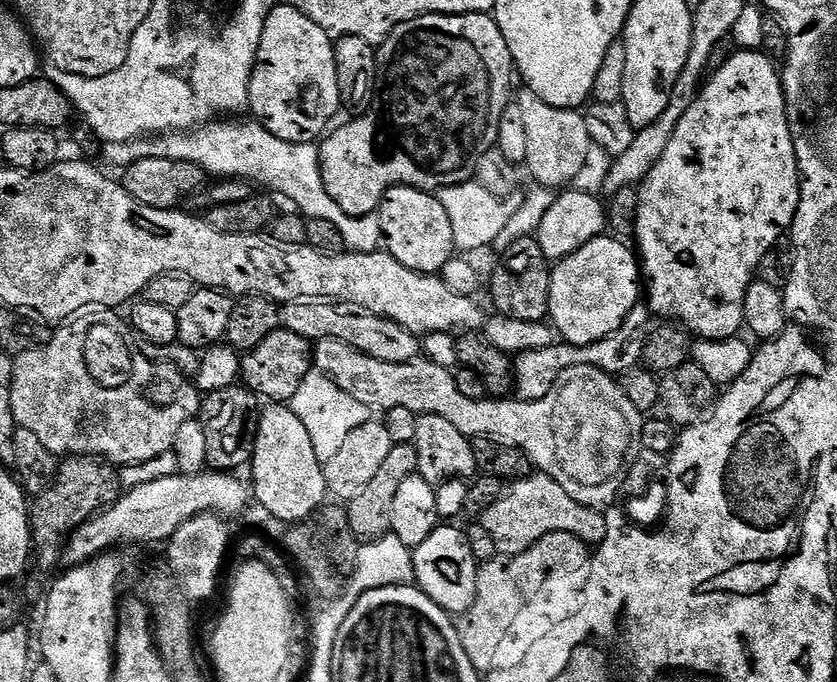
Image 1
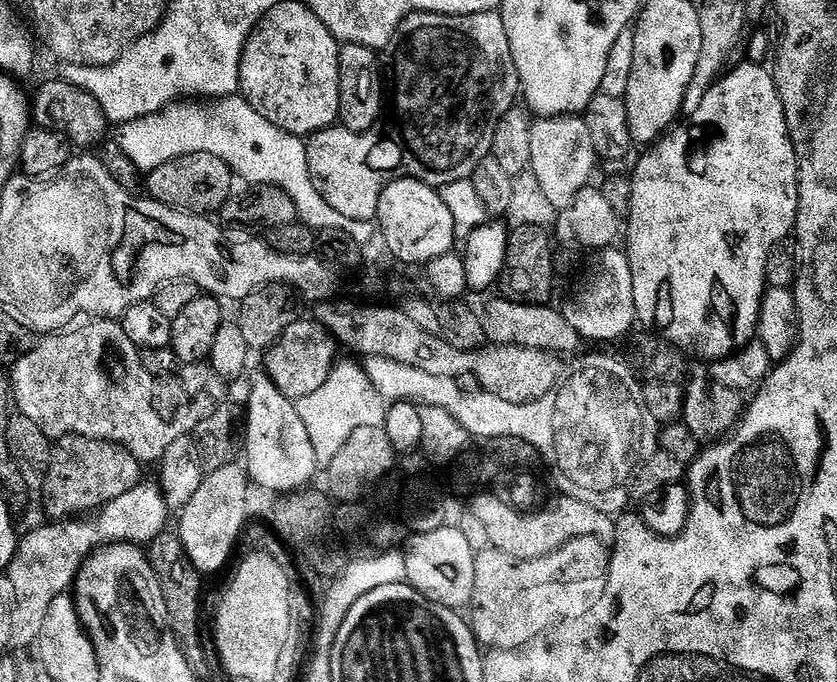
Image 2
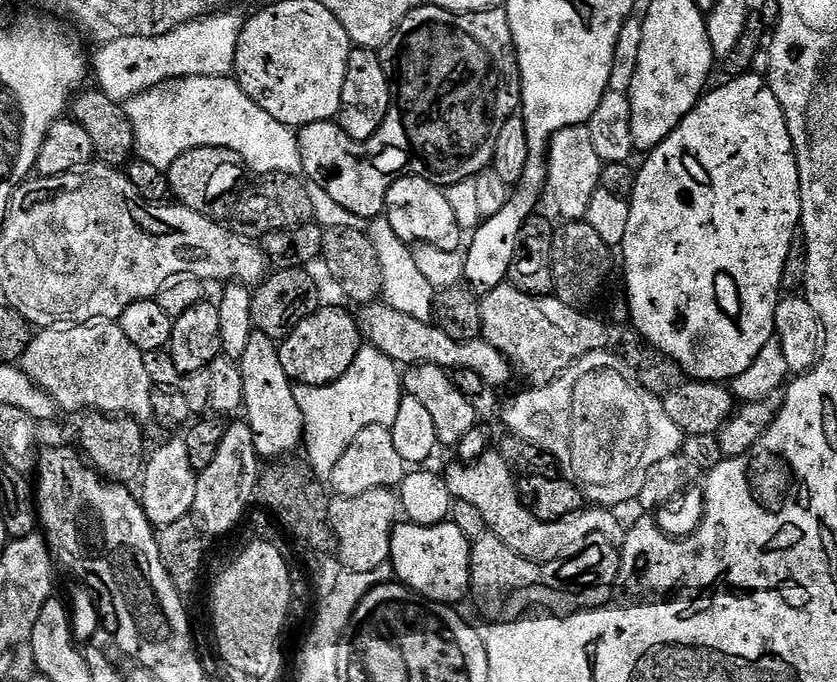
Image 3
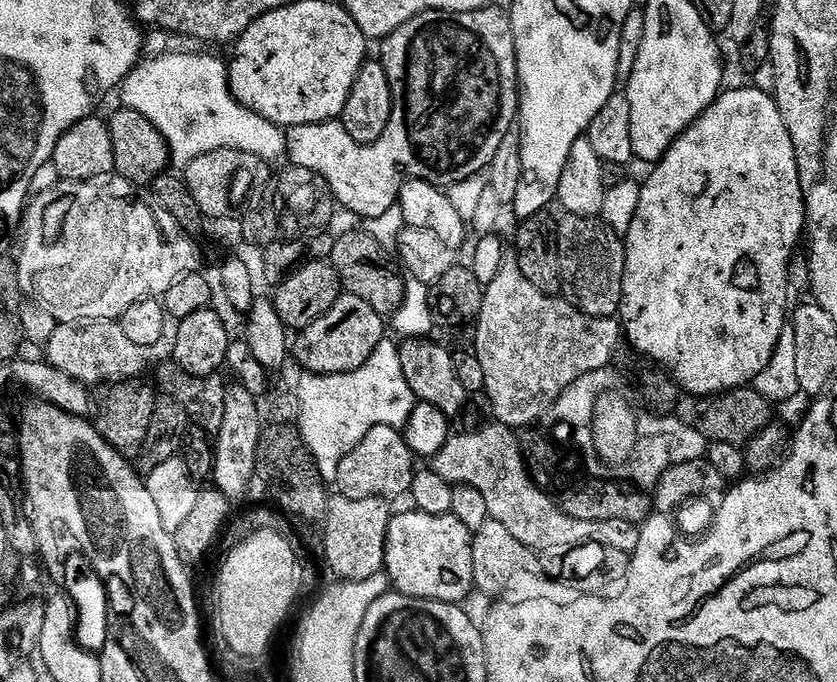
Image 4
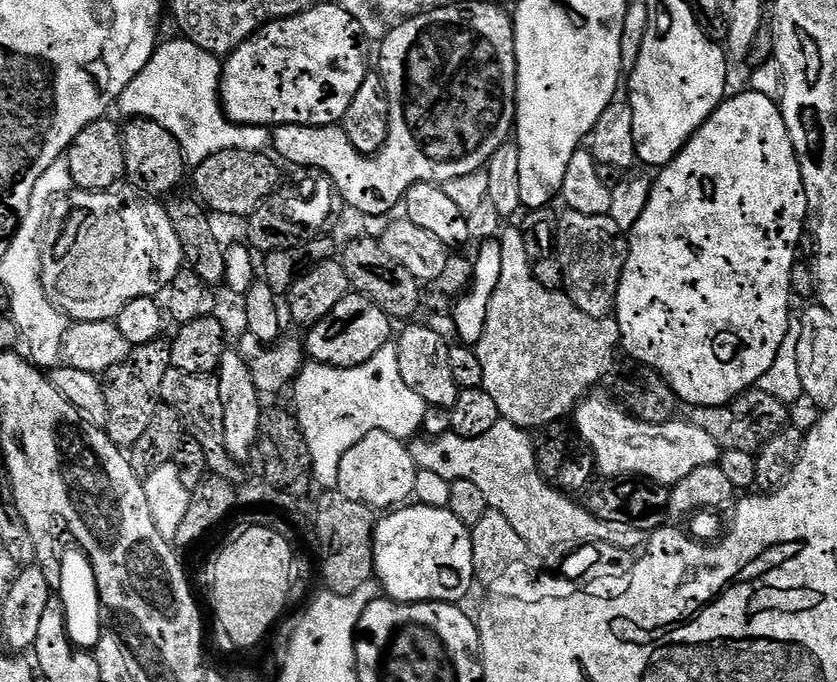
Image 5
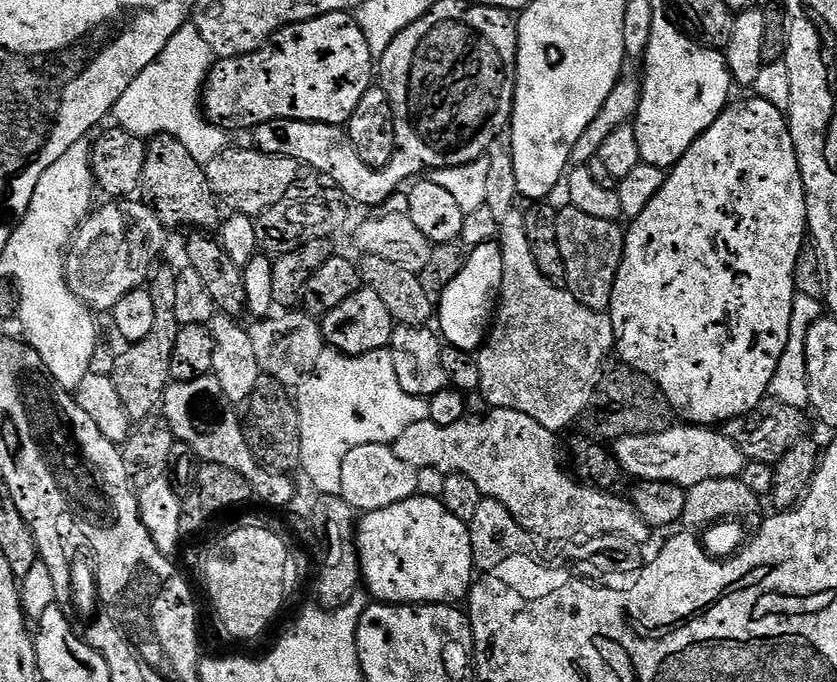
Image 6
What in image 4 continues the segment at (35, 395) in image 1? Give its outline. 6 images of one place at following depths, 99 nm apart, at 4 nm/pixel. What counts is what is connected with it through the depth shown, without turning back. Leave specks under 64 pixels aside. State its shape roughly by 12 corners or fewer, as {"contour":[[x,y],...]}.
{"contour":[[114,320],[56,324],[47,363],[83,386],[144,368]]}

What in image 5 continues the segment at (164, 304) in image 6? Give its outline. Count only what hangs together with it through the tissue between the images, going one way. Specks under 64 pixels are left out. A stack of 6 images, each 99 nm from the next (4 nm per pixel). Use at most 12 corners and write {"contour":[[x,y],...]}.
{"contour":[[167,339],[137,344],[102,373],[106,431],[142,438],[172,367]]}

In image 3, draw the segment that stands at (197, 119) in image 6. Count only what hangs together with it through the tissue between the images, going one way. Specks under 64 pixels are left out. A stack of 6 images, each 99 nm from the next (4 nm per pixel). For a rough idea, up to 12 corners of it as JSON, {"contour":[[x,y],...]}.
{"contour":[[231,75],[131,96],[135,155],[167,170],[225,148],[300,176],[297,133]]}

